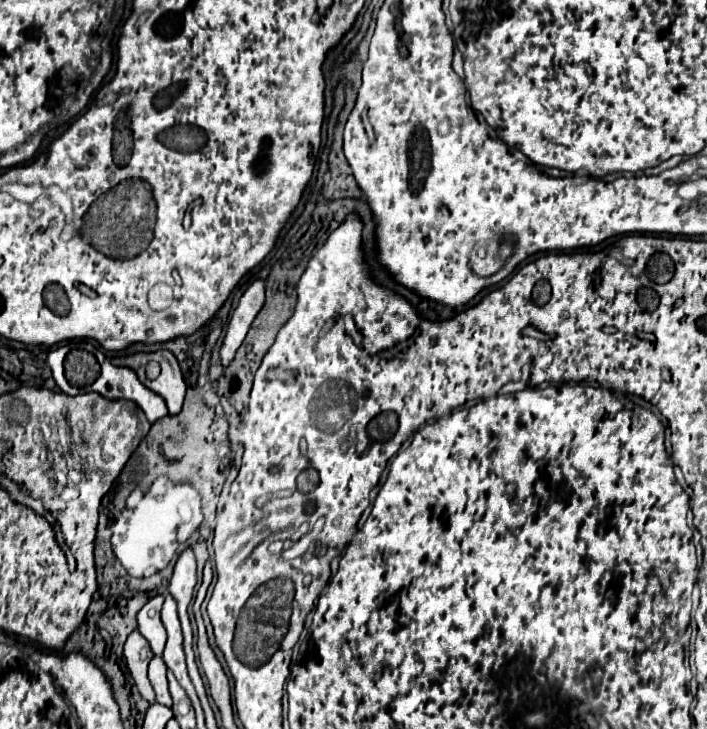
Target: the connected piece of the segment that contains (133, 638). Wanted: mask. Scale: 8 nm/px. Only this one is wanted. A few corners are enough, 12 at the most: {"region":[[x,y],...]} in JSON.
{"region":[[138,630],[124,644],[126,664],[144,700],[156,696],[148,680],[154,654]]}

